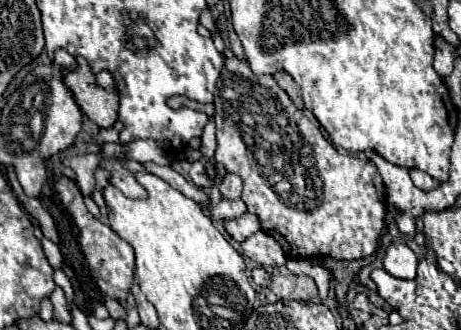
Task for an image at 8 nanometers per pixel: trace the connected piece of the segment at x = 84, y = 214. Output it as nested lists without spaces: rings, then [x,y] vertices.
[[[61,176],[54,184],[54,190],[56,193],[57,201],[64,207],[73,222],[79,229],[79,246],[89,262],[89,268],[95,276],[95,282],[97,286],[113,300],[117,302],[123,302],[127,300],[129,296],[129,284],[133,284],[135,280],[135,256],[133,256],[133,248],[131,244],[127,244],[125,240],[121,240],[107,224],[99,222],[89,210],[87,210],[85,204],[83,204],[83,194],[79,192],[77,184],[73,180],[69,180],[67,176]]]

